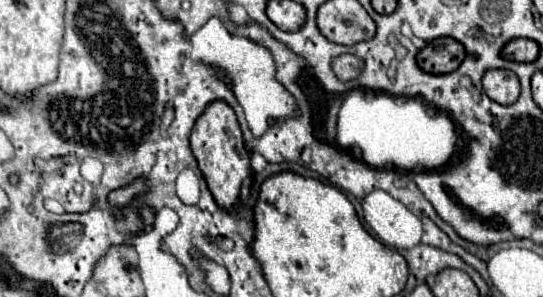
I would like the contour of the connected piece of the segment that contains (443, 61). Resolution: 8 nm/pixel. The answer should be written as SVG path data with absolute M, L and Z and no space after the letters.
M440 37L430 41L418 53L416 61L422 71L442 75L442 73L452 73L454 69L458 69L464 57L466 57L466 49L462 43L458 43L452 37Z

